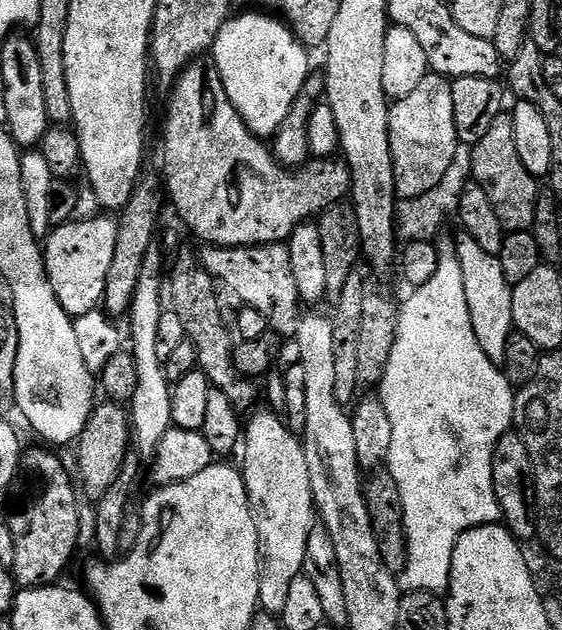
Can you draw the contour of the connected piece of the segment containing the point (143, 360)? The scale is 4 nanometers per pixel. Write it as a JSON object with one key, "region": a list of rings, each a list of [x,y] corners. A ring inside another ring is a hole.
{"region":[[[151,254],[145,260],[145,269],[141,272],[139,286],[133,295],[133,307],[127,313],[129,328],[133,331],[131,351],[139,370],[139,386],[135,386],[135,394],[131,401],[131,444],[139,455],[152,457],[157,451],[163,434],[173,427],[171,418],[171,391],[165,379],[163,361],[155,354],[155,338],[159,335],[159,318],[163,311],[163,272],[161,276],[161,260],[157,254]]]}

